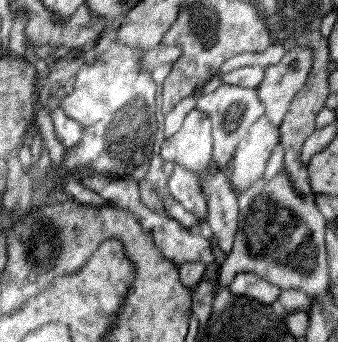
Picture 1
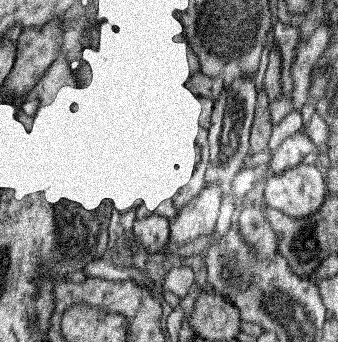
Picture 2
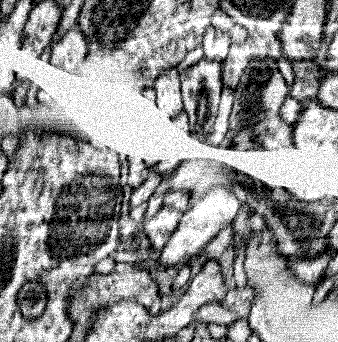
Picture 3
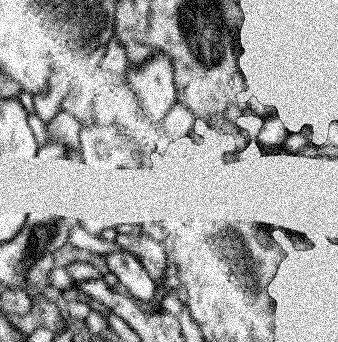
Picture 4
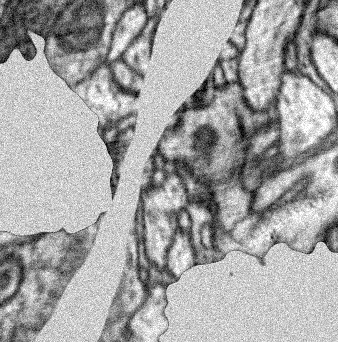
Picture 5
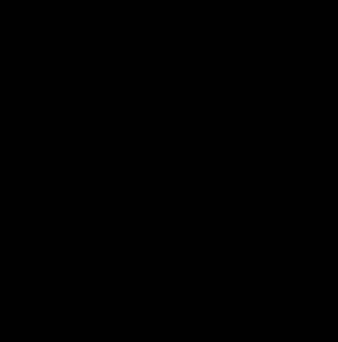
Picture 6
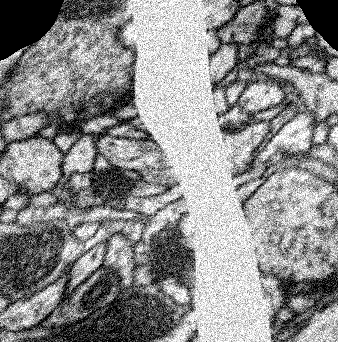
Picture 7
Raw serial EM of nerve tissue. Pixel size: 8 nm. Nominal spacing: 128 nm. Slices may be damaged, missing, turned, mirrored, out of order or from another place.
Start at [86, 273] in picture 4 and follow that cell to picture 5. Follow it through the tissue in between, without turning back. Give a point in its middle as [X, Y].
[230, 118]

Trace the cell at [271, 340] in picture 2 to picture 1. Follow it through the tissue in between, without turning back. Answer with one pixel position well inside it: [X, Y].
[298, 322]

